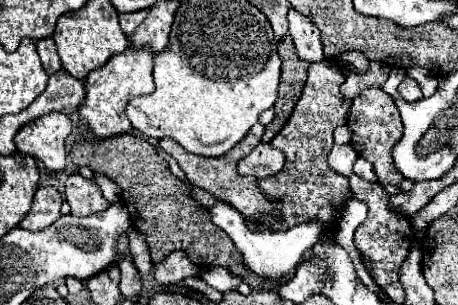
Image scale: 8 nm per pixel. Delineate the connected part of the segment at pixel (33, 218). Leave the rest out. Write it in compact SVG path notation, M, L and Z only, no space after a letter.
M52 186L38 188L32 200L32 208L28 216L24 216L20 226L28 230L40 230L40 228L50 226L60 216L60 204L62 204L62 196L56 188Z

